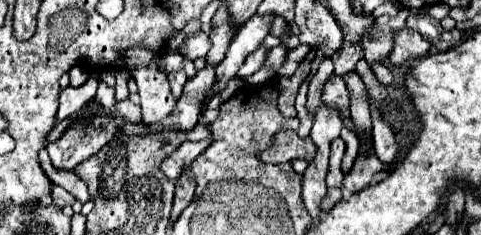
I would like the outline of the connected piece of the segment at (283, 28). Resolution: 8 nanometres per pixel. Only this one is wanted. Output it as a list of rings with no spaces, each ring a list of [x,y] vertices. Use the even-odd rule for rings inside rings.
[[[276,17],[274,21],[272,21],[272,31],[270,31],[270,35],[274,35],[274,37],[284,37],[284,35],[290,35],[290,27],[288,27],[288,23],[286,23],[286,19],[284,17]]]

